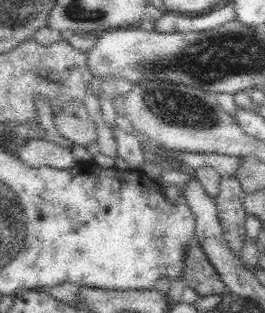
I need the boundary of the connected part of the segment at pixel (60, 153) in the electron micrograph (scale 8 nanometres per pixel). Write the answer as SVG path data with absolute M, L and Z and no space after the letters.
M32 139L28 141L23 146L23 149L18 152L17 157L29 168L70 170L78 162L74 159L70 149L66 149L45 139Z

